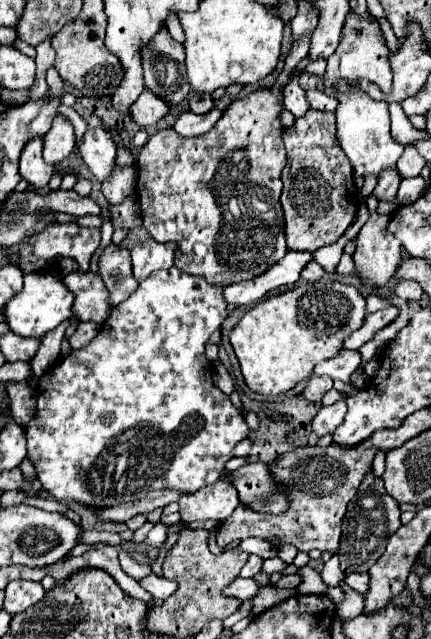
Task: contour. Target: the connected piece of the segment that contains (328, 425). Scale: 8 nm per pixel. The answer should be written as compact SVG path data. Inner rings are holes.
M346 395L332 407L322 407L316 417L312 419L312 431L316 433L316 437L324 437L324 435L332 435L336 431L336 427L340 427L340 423L344 421L346 415L346 405L344 405Z

